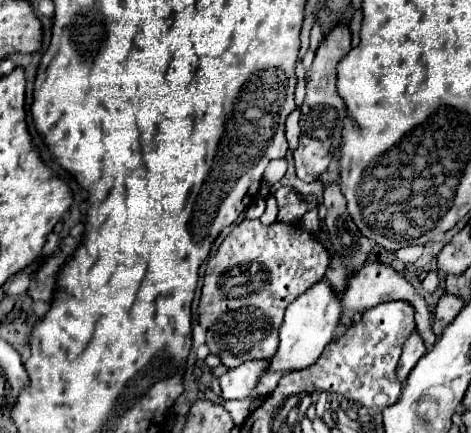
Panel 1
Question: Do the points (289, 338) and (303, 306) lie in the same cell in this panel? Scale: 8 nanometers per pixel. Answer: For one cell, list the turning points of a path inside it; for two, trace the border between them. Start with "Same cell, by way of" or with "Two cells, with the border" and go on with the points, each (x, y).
Same cell, by way of (297, 322)

